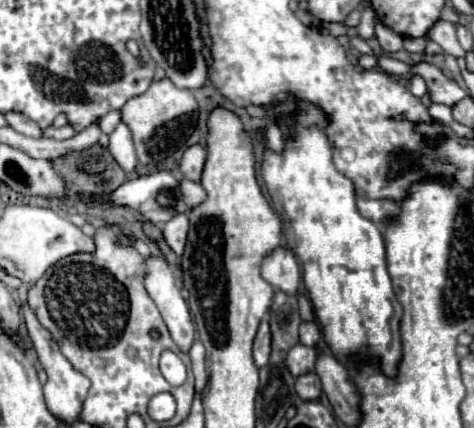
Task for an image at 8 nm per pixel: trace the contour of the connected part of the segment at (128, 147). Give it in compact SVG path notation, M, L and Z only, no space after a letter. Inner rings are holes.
M119 123L117 129L109 135L109 153L125 173L135 171L137 157L135 157L135 151L133 151L131 131L129 131L129 127L125 127L125 123Z

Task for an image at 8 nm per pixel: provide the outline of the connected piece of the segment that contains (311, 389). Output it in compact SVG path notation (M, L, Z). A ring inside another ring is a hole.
M315 373L299 375L295 381L295 391L303 401L315 401L321 395L321 381Z

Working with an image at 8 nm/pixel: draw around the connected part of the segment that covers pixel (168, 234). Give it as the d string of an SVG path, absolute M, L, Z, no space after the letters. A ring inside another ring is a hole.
M175 215L163 225L163 237L167 245L173 249L175 255L183 255L185 239L187 239L187 229L189 229L189 219L187 215Z

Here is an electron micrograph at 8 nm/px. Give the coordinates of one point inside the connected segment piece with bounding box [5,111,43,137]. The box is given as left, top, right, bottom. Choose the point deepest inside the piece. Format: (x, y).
(24, 125)

